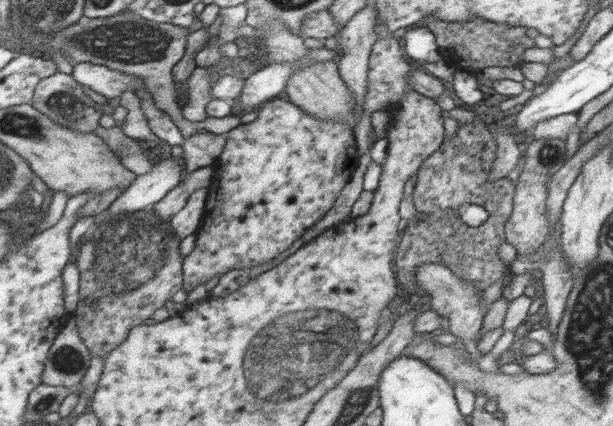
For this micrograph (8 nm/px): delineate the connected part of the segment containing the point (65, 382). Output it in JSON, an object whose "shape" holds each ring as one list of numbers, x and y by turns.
{"shape":[[72,318,55,337,49,360,45,364,45,372,42,374,42,384,71,388,80,386,91,357,76,326,76,319]]}

